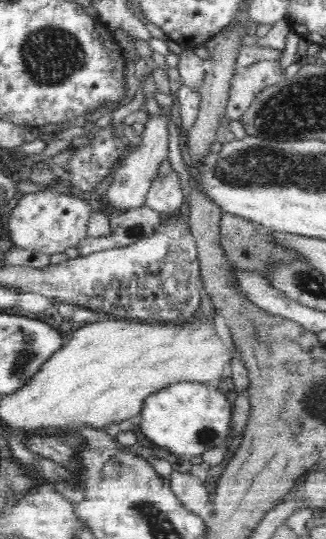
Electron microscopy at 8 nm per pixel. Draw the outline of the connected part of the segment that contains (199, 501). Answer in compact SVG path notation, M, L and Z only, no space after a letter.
M173 471L170 478L171 491L182 507L194 512L197 516L212 513L213 508L209 503L211 497L209 497L208 489L198 476Z

